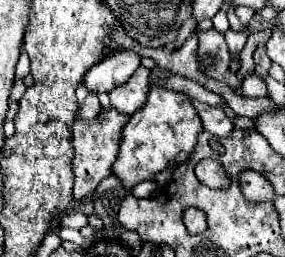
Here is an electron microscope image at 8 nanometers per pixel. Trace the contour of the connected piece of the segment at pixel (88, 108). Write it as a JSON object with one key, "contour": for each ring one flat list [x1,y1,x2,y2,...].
{"contour":[[88,94,86,100,82,102,80,106,80,116,86,118,86,120,92,120,96,118,96,114,100,112,100,102,98,102,98,96,96,94]]}

